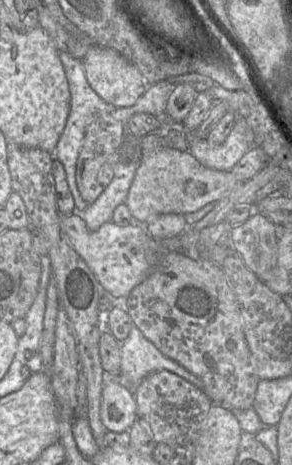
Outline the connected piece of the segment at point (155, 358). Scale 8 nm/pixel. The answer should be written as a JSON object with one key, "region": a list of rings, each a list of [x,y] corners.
{"region":[[[133,326],[128,337],[121,341],[121,374],[118,381],[128,390],[136,390],[150,374],[167,370],[189,383],[197,376],[164,356],[144,334]]]}

